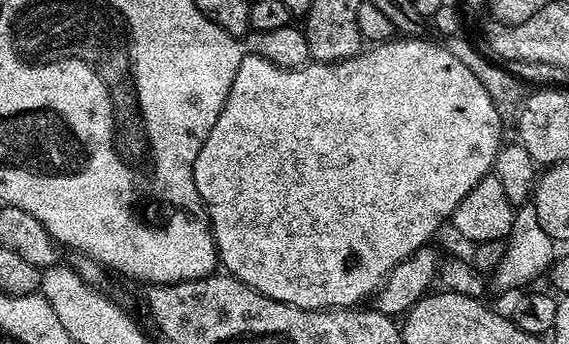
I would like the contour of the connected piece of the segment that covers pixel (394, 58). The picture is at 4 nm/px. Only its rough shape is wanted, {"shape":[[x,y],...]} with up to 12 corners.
{"shape":[[443,44],[252,53],[194,159],[218,261],[347,309],[502,144]]}

